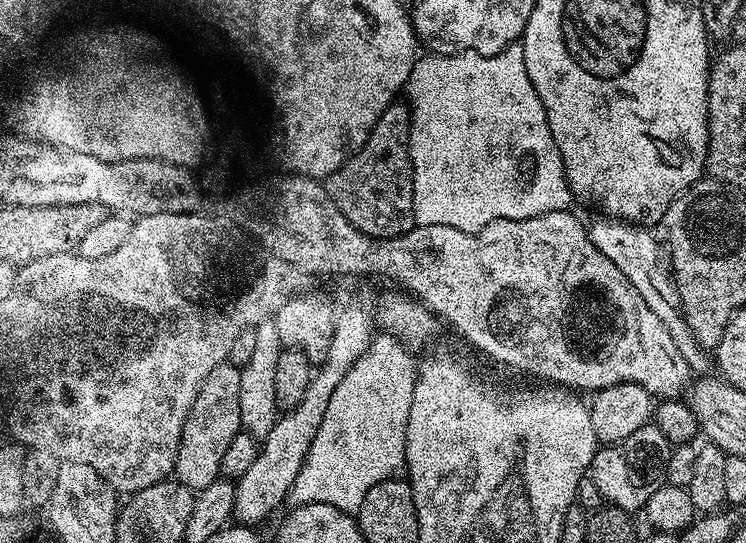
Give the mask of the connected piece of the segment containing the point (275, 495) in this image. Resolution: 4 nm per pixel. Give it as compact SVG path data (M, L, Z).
M352 304L341 311L336 318L334 342L330 346L330 354L319 365L313 375L310 386L306 390L306 398L297 408L287 409L277 420L274 430L263 437L258 458L254 458L250 470L235 481L236 505L234 520L240 526L260 526L271 512L276 512L288 498L288 491L294 486L306 458L310 454L310 446L322 426L322 418L326 418L326 410L330 406L330 398L334 390L344 381L349 370L368 352L374 341L374 312L364 304Z

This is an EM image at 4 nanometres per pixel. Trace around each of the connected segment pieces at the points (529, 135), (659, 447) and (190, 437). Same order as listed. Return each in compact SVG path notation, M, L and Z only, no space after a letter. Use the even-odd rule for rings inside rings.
M512 43L502 52L495 52L490 56L482 56L478 52L459 52L454 56L437 56L424 54L417 59L412 67L412 73L406 85L406 96L410 101L412 113L412 133L408 139L408 146L412 150L412 181L414 182L414 206L415 216L418 220L430 220L434 225L454 225L468 233L481 232L486 226L490 226L496 220L525 220L528 217L538 217L546 213L565 212L573 203L574 197L571 189L566 187L568 179L564 169L564 159L556 148L554 138L550 134L550 126L546 118L546 110L542 102L533 90L530 82L530 74L526 74L526 62L524 50L519 43ZM525 152L536 153L540 160L540 179L536 179L534 186L526 188L524 182L520 182L519 158Z
M652 422L642 426L642 430L634 430L634 434L622 442L597 447L590 469L594 486L598 486L602 498L611 507L635 514L644 509L646 502L650 502L654 490L668 483L666 466L672 449L666 434L662 434L662 430L658 430Z
M231 362L219 364L206 378L206 382L182 432L175 479L187 488L199 490L221 479L220 467L228 453L228 447L242 431L242 405L240 400L241 369Z

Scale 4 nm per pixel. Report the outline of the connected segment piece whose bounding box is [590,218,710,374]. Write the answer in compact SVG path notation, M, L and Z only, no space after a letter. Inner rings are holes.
M599 218L593 224L590 224L590 235L592 241L618 270L622 270L625 278L642 294L646 306L662 318L666 330L670 330L670 338L674 338L674 346L682 353L682 358L686 358L688 367L693 373L704 374L710 368L709 353L694 338L690 326L686 322L684 312L680 308L680 295L676 289L676 281L672 279L672 270L665 253L662 251L662 244L659 239L651 236L647 227L641 226L636 222L627 220L617 220L615 218Z

